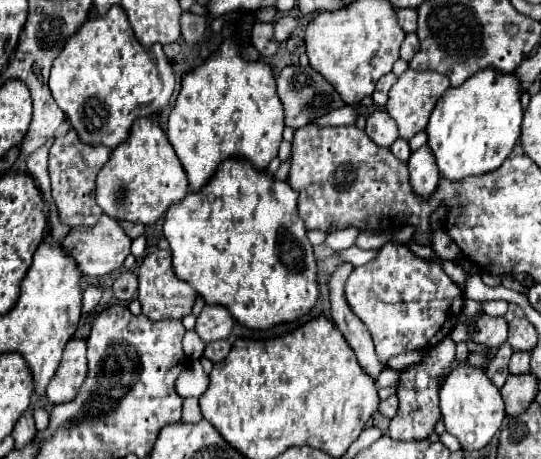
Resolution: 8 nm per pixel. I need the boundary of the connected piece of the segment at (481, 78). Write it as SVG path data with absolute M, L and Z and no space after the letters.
M484 69L466 79L460 87L450 87L442 99L436 103L430 123L426 127L428 141L426 145L430 147L440 177L448 181L462 181L470 175L482 175L498 169L506 157L512 153L518 137L520 137L520 125L522 125L522 107L520 107L520 83L518 79L510 73L496 73L494 69Z

